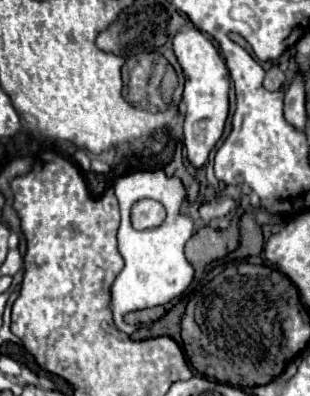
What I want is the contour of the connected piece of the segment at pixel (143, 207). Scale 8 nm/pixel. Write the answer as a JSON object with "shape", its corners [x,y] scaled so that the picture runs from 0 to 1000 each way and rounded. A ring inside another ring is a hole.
{"shape":[[[458,503],[426,528],[426,568],[439,578],[503,573],[529,558],[529,548],[535,548],[529,523],[510,508],[490,508],[490,503]]]}

